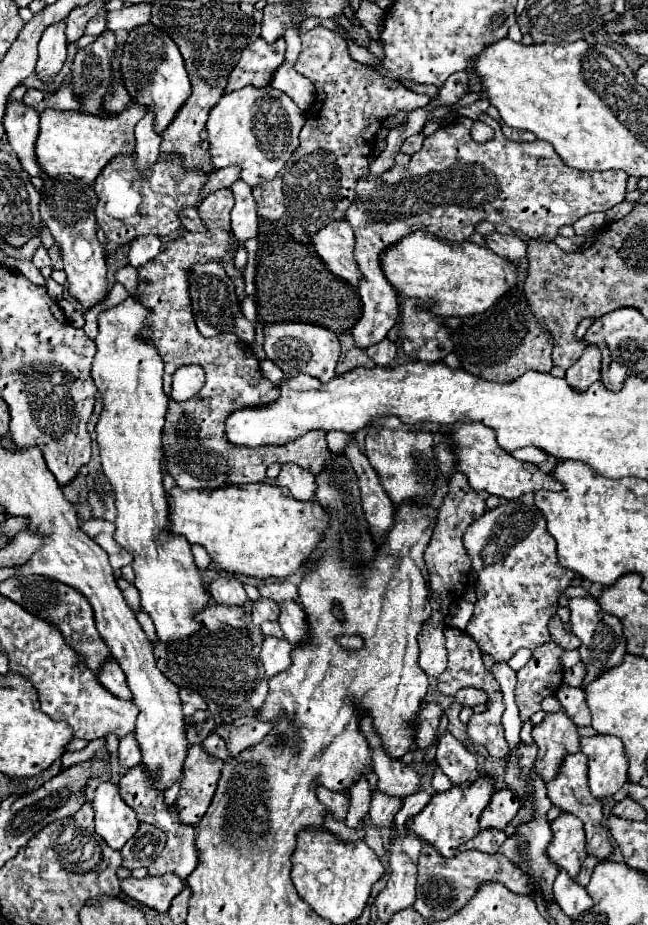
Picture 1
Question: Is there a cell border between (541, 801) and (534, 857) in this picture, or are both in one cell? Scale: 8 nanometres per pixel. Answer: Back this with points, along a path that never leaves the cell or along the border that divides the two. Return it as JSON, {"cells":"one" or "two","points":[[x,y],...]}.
{"cells":"one","points":[[540,829]]}

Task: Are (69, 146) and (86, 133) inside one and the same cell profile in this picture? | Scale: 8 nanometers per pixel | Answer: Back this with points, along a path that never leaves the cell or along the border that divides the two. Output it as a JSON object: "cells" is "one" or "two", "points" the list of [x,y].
{"cells":"one","points":[[80,141]]}

